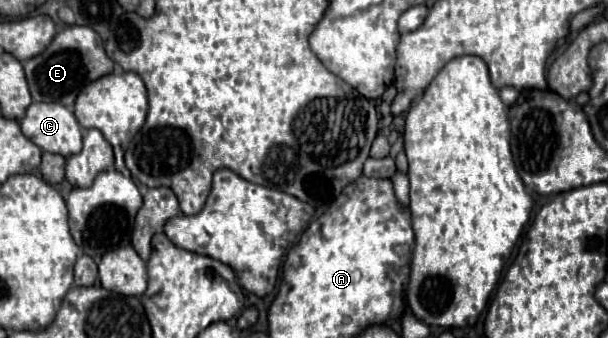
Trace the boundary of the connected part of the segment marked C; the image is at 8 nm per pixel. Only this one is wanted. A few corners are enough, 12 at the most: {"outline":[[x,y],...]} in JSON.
{"outline":[[33,102],[21,130],[43,152],[81,150],[81,126],[57,102]]}

